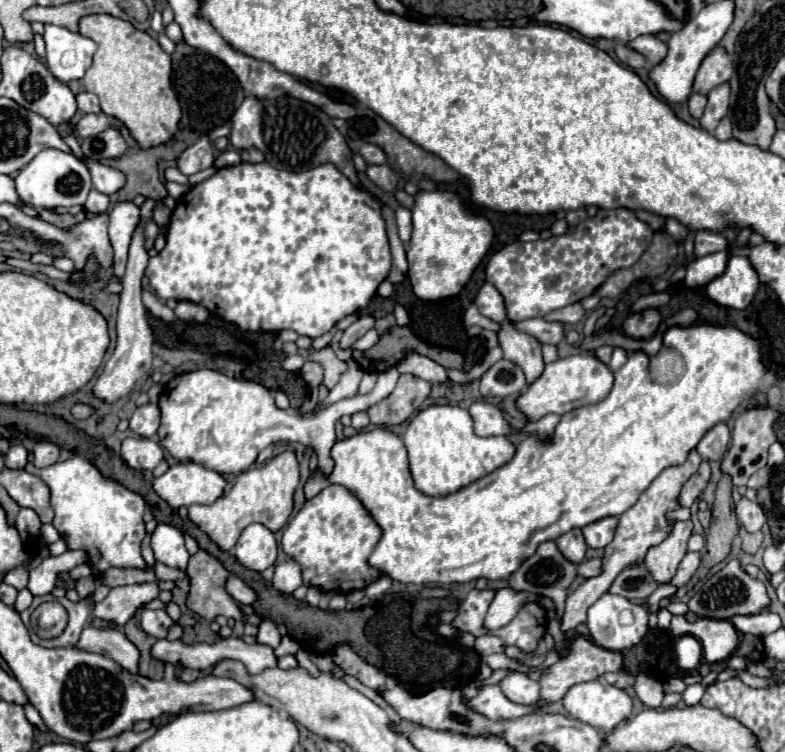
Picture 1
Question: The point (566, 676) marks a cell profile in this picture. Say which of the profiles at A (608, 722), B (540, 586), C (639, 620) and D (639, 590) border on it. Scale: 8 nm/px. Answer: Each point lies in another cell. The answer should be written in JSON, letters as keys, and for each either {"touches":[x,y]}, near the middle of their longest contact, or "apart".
{"A":{"touches":[577,683]},"B":"apart","C":{"touches":[603,647]},"D":"apart"}

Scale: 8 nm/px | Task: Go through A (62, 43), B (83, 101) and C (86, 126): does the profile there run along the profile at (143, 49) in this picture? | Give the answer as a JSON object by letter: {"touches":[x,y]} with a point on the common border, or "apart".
{"A":{"touches":[93,54]},"B":{"touches":[95,95]},"C":{"touches":[109,115]}}

